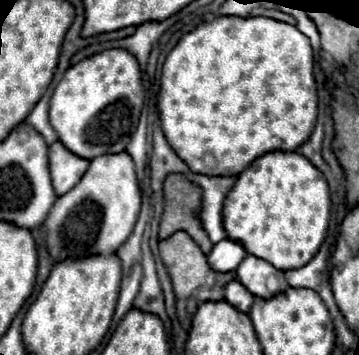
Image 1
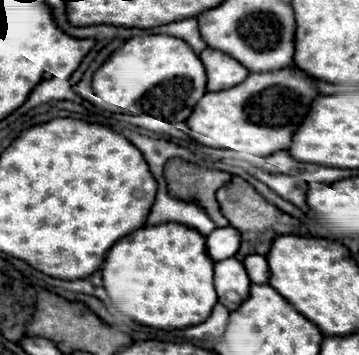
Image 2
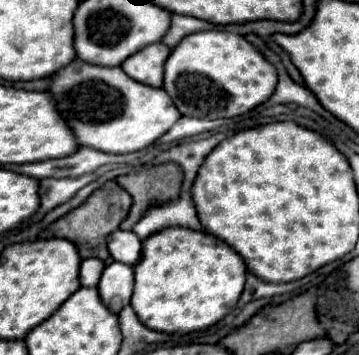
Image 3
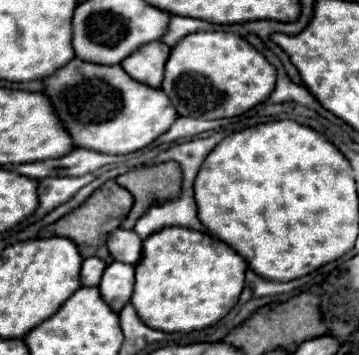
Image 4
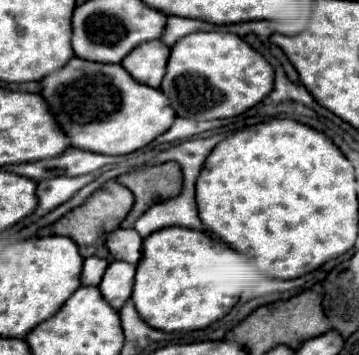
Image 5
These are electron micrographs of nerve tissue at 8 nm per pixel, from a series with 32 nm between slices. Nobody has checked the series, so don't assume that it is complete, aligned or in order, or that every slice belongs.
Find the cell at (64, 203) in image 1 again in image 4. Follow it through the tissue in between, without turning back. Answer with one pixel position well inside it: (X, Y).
(105, 111)

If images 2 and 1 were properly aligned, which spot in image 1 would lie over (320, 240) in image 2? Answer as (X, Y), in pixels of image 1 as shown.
(189, 344)

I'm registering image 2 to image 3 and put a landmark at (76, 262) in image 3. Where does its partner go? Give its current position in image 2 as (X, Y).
(271, 257)

